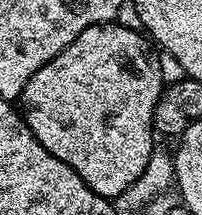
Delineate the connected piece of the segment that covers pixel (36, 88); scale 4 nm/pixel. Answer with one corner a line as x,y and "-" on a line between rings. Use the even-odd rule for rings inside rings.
117,22
88,26
88,30
28,78
20,97
22,118
40,146
72,166
91,190
107,198
116,198
128,190
144,174
148,158
156,151
154,111
164,91
164,79
162,64
154,60
150,48
151,41
142,32
128,30

